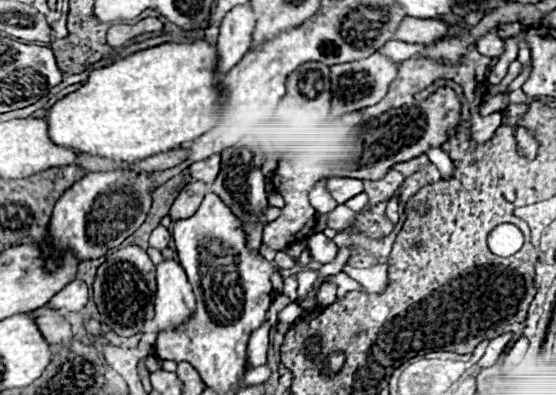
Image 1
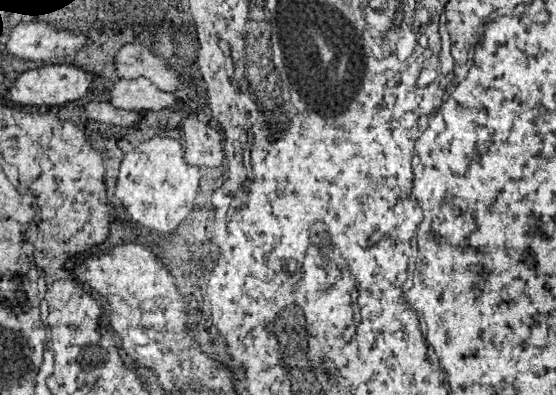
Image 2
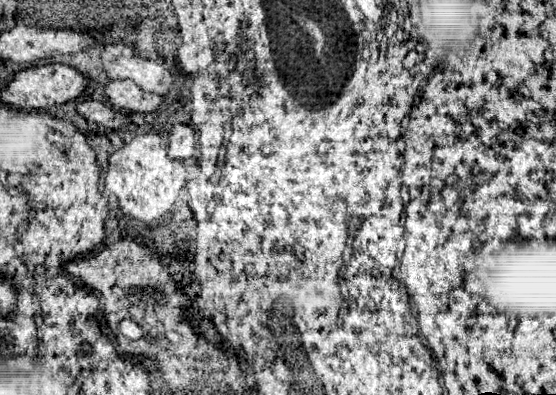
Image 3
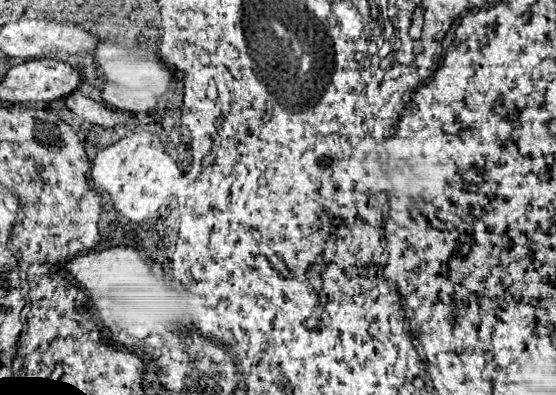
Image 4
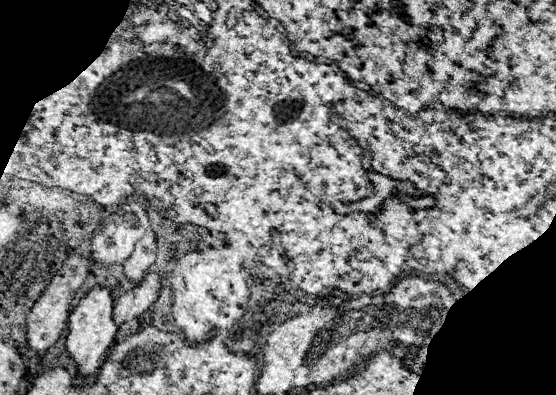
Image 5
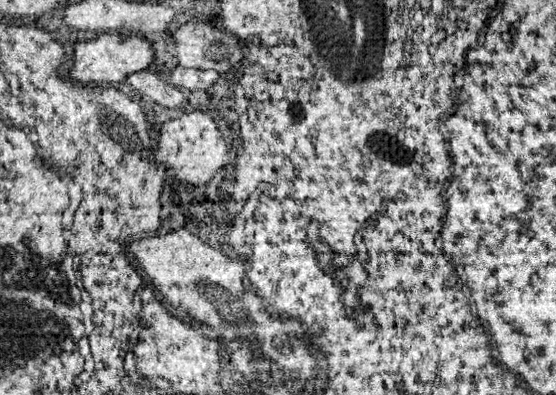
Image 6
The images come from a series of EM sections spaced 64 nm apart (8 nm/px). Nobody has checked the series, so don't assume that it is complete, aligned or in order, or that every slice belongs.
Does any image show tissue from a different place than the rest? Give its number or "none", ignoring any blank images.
1

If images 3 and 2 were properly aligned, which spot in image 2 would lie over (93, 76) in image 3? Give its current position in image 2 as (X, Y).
(113, 76)

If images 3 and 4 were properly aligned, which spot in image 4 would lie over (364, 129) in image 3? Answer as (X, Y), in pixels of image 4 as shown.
(341, 133)

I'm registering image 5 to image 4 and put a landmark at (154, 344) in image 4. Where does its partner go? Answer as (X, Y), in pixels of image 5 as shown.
(370, 347)

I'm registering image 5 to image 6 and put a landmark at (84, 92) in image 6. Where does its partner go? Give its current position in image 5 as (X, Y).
(111, 364)

